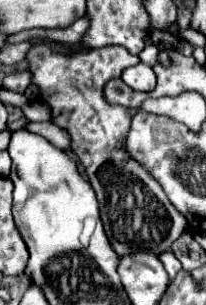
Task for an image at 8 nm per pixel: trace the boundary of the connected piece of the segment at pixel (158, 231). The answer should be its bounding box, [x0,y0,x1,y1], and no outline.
[26,45,188,257]

